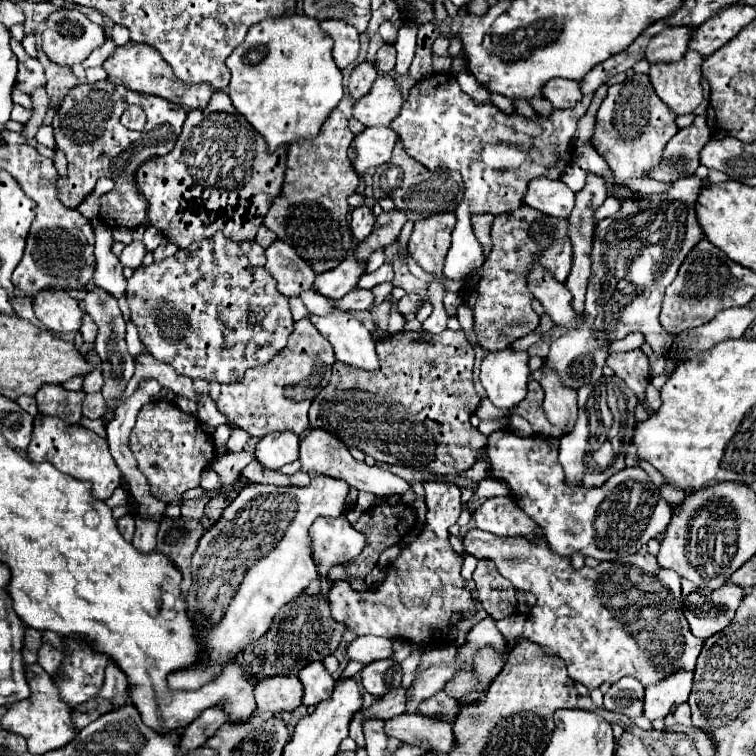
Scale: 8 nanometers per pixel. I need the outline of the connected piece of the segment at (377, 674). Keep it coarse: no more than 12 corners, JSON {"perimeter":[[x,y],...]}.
{"perimeter":[[375,660],[363,668],[361,684],[371,696],[401,686],[397,660]]}

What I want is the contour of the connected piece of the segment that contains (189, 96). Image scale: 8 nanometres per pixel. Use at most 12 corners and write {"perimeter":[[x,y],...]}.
{"perimeter":[[129,42],[105,62],[107,80],[205,108],[209,84],[169,78],[169,64],[147,44]]}

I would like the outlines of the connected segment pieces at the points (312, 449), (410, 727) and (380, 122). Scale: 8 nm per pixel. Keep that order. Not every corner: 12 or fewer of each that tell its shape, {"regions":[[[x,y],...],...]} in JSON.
{"regions":[[[323,428],[301,438],[301,470],[341,478],[375,496],[411,486],[387,468],[357,462]],[[423,714],[385,720],[385,734],[447,754],[455,746],[449,722]],[[385,74],[355,102],[353,116],[365,126],[389,126],[403,96]]]}

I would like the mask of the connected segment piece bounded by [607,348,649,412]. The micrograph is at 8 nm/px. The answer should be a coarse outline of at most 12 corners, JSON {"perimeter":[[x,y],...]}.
{"perimeter":[[643,350],[613,352],[607,358],[637,394],[647,412],[649,360]]}

